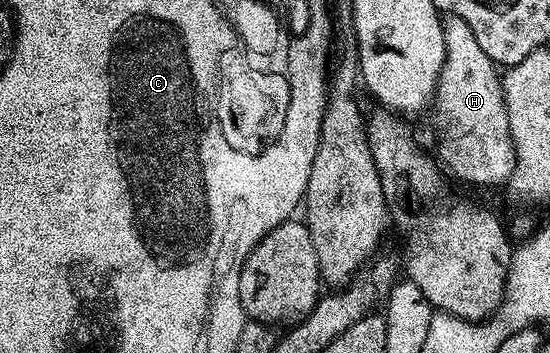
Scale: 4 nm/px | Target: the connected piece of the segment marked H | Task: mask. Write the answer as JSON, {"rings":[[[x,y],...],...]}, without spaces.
{"rings":[[[453,16],[447,17],[443,21],[444,28],[444,48],[446,49],[446,59],[442,65],[442,71],[438,77],[438,87],[434,89],[434,97],[432,99],[432,111],[434,110],[434,134],[438,137],[438,154],[441,165],[447,171],[451,170],[456,177],[462,182],[471,182],[474,186],[498,186],[509,183],[512,172],[514,171],[514,145],[512,144],[512,136],[508,128],[508,108],[504,92],[502,91],[502,74],[499,67],[488,56],[488,52],[484,52],[484,48],[480,48],[479,42],[476,41],[476,35],[472,33],[472,28],[468,28],[468,24],[464,24],[464,20]]]}

